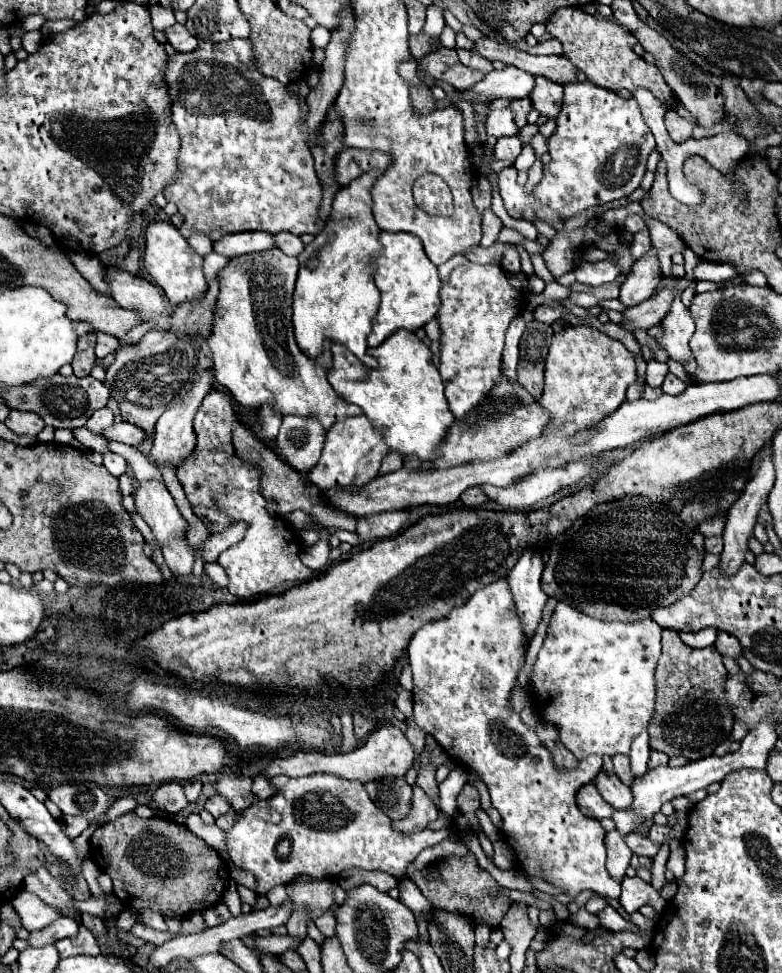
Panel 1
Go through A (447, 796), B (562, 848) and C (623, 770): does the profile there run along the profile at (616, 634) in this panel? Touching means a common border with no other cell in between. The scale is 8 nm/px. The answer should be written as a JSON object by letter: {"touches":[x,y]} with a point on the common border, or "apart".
{"A":"apart","B":{"touches":[591,754]},"C":{"touches":[620,753]}}

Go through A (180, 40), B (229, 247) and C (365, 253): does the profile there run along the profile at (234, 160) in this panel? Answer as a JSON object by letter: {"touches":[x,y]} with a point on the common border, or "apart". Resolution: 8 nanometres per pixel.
{"A":{"touches":[190,52]},"B":{"touches":[244,232]},"C":{"touches":[323,228]}}

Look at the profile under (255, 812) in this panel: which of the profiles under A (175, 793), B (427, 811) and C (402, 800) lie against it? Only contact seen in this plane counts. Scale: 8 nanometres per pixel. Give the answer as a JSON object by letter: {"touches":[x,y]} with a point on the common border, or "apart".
{"A":"apart","B":{"touches":[405,831]},"C":{"touches":[375,803]}}

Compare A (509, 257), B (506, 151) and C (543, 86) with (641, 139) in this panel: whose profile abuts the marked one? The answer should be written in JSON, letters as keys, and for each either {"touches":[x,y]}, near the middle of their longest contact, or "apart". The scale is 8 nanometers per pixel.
{"A":"apart","B":"apart","C":{"touches":[562,101]}}

